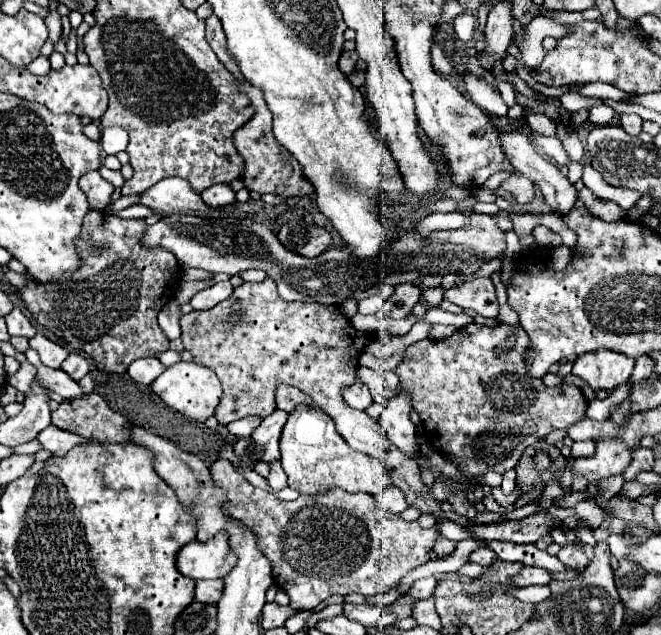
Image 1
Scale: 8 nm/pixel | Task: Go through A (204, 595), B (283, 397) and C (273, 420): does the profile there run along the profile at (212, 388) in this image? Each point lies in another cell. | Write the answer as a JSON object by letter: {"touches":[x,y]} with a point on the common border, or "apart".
{"A":"apart","B":"apart","C":"apart"}

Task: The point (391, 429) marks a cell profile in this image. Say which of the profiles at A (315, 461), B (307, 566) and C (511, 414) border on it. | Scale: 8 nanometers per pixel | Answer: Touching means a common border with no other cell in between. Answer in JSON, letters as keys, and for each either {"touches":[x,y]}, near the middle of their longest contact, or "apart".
{"A":"apart","B":"apart","C":{"touches":[410,395]}}

